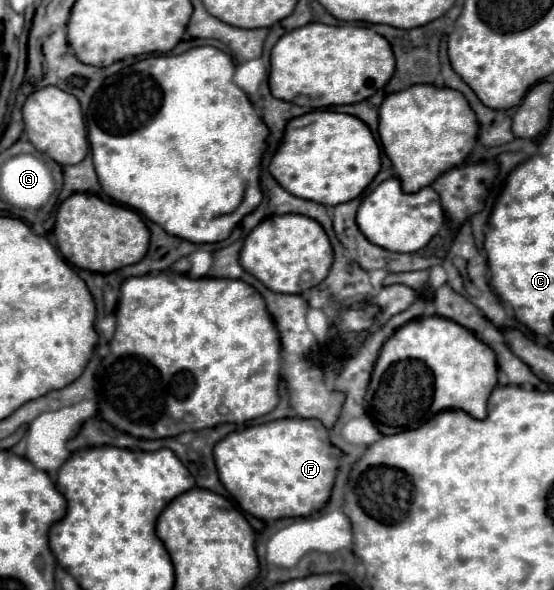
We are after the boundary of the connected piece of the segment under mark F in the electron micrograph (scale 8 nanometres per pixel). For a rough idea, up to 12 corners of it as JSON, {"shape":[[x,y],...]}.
{"shape":[[316,419],[214,445],[218,477],[258,519],[310,517],[340,449]]}

